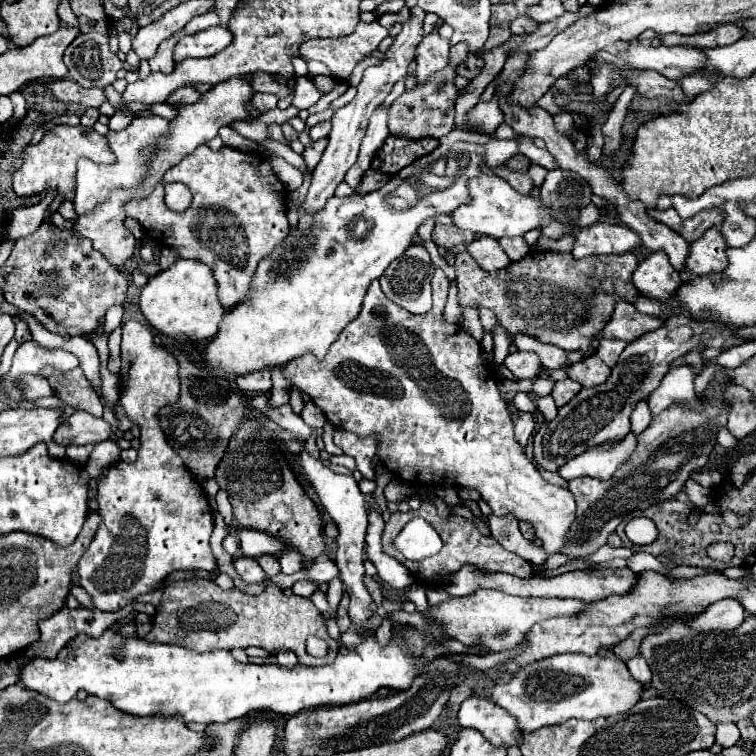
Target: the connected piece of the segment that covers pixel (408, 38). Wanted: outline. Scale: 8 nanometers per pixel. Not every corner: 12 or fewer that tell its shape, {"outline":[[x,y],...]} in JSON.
{"outline":[[411,8],[379,66],[339,108],[303,212],[317,214],[357,160],[369,116],[407,74],[425,12]]}

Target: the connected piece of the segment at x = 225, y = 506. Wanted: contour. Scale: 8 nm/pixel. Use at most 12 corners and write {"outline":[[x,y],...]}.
{"outline":[[220,489],[216,494],[217,511],[230,530],[233,525],[229,495]]}

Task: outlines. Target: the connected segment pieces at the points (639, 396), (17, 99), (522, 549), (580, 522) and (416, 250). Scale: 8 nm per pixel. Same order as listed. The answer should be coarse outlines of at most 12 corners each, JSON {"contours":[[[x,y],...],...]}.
{"contours":[[[679,314],[629,342],[543,438],[561,468],[631,430],[635,404],[697,346],[743,342]],[[19,91],[9,95],[14,105],[13,118],[20,121],[25,116],[25,98]],[[489,516],[493,538],[509,552],[541,566],[547,552],[519,532],[517,518]],[[673,404],[611,480],[569,480],[585,556],[635,510],[675,498],[707,464],[723,404]],[[411,244],[379,278],[383,294],[413,314],[431,310],[433,264]]]}

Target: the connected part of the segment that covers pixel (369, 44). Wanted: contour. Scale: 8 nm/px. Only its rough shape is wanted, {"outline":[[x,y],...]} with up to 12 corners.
{"outline":[[359,22],[343,38],[311,38],[301,56],[347,80],[355,62],[389,36],[379,22]]}

